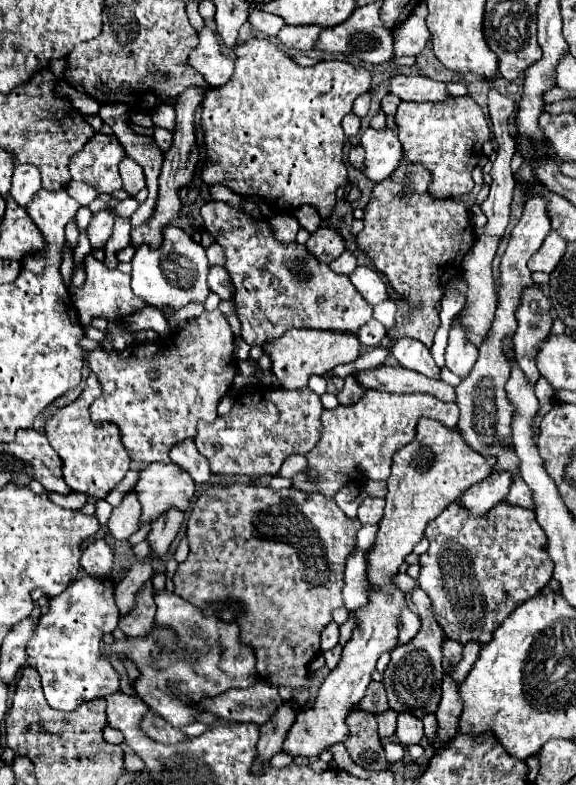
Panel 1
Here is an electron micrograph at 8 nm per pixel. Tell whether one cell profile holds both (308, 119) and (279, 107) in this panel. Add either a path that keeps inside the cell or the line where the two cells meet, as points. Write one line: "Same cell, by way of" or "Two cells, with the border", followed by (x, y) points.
Same cell, by way of (298, 105)

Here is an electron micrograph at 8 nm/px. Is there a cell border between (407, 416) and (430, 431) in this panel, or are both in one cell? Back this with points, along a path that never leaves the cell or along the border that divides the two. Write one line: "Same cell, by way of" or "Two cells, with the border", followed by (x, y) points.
Two cells, with the border (387, 481), (391, 474), (394, 452), (401, 450), (404, 446), (414, 441), (418, 422), (422, 418), (441, 422), (448, 428), (456, 427)

